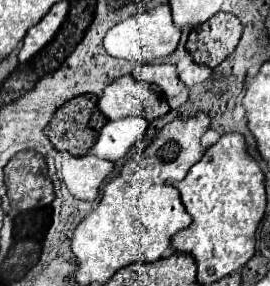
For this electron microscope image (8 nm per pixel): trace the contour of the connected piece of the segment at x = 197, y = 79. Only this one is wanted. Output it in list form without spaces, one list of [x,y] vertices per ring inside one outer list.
[[[191,63],[185,71],[179,73],[179,79],[185,83],[185,87],[199,85],[199,83],[207,81],[209,77],[211,77],[211,69],[205,65],[197,65],[197,63]]]

